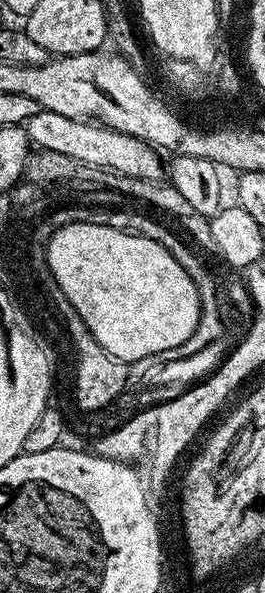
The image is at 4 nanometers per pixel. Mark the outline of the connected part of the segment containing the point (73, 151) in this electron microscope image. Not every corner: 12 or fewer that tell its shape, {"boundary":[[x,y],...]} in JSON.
{"boundary":[[35,113],[23,126],[34,148],[84,166],[154,181],[150,144],[93,121]]}

